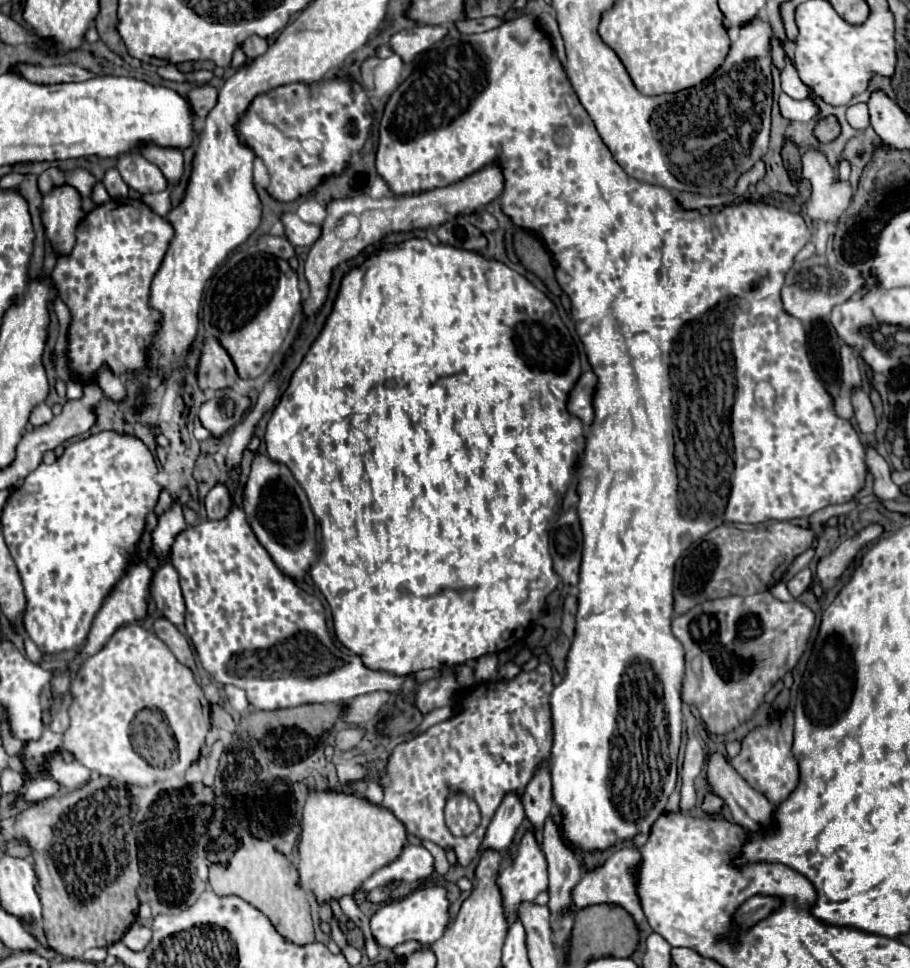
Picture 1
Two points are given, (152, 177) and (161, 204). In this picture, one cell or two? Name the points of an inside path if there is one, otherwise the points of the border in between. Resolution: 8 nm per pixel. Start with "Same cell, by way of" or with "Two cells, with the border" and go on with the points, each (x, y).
Two cells, with the border (143, 194), (159, 193), (165, 191), (167, 188), (170, 187)

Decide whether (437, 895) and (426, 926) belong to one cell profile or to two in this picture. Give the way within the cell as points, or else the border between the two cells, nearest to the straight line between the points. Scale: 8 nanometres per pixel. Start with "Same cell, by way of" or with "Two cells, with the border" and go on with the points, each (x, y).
Same cell, by way of (424, 924)

